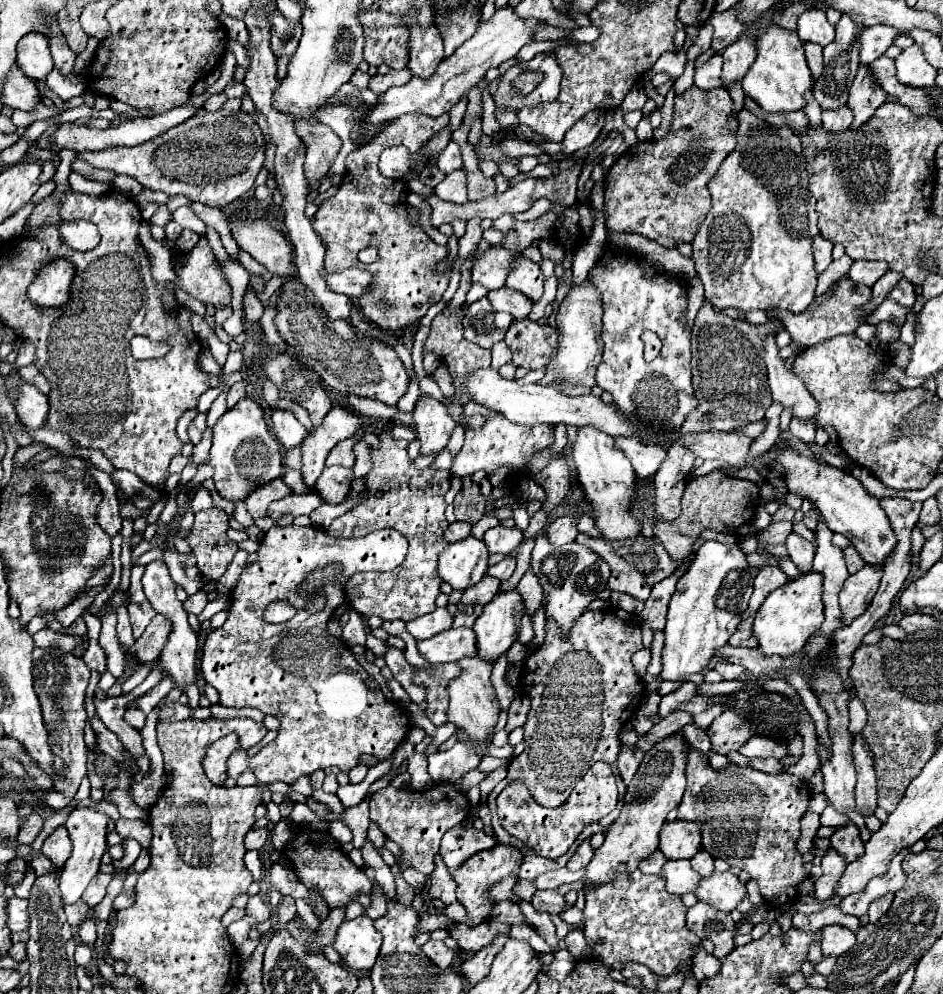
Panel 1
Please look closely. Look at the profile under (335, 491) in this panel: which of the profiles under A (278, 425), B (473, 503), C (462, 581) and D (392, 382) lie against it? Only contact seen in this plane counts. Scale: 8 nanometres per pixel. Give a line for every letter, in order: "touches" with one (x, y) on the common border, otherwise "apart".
A: apart
B: apart
C: apart
D: apart

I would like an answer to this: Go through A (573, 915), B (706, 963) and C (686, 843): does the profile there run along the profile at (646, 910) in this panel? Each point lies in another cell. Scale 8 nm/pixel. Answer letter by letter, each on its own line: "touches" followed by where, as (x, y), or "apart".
A: touches (584, 918)
B: touches (693, 950)
C: apart

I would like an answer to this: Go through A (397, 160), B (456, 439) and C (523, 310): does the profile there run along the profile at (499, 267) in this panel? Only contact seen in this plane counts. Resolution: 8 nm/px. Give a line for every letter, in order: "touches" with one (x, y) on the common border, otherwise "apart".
A: apart
B: apart
C: touches (497, 288)

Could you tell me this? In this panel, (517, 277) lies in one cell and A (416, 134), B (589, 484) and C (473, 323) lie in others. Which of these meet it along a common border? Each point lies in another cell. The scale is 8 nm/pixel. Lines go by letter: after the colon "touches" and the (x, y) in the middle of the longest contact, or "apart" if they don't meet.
A: apart
B: apart
C: apart

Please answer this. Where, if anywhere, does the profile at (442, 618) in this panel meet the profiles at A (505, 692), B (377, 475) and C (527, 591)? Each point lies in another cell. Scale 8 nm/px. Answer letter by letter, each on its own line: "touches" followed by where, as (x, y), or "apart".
A: apart
B: touches (421, 614)
C: apart

